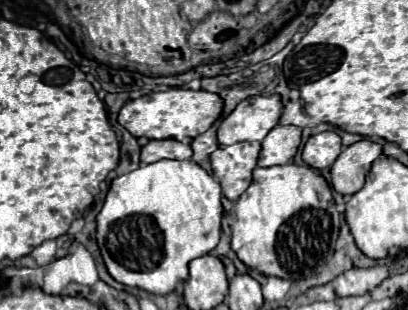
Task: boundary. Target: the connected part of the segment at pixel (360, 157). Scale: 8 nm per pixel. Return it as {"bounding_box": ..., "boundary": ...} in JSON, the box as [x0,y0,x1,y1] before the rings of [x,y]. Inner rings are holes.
{"bounding_box":[332,140,382,194],"boundary":[[[360,140],[342,150],[332,166],[332,186],[340,194],[356,194],[364,186],[372,162],[382,154],[382,146],[372,140]]]}

